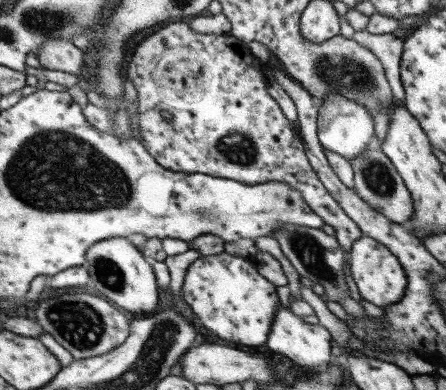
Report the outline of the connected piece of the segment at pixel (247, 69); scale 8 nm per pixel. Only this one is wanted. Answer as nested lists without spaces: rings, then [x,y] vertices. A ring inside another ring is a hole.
[[[175,22],[158,29],[158,31],[148,35],[144,41],[140,42],[131,55],[128,67],[126,67],[126,77],[132,81],[138,93],[137,111],[139,113],[138,128],[140,137],[144,145],[147,146],[147,150],[156,158],[156,161],[166,169],[176,173],[205,173],[206,175],[213,175],[214,177],[240,181],[245,185],[261,185],[270,182],[279,182],[288,185],[292,190],[299,191],[304,195],[304,201],[308,201],[308,205],[310,205],[317,214],[320,214],[320,217],[324,218],[324,223],[335,229],[336,238],[338,238],[340,244],[344,246],[344,254],[349,254],[352,243],[358,240],[359,237],[362,237],[363,232],[359,229],[359,226],[344,213],[343,206],[340,205],[340,202],[329,192],[327,187],[324,186],[319,173],[316,172],[314,166],[311,164],[300,130],[296,129],[293,121],[286,119],[286,115],[284,115],[282,107],[278,105],[278,101],[268,93],[266,83],[264,83],[263,79],[263,68],[266,65],[267,64],[259,61],[250,53],[246,42],[237,39],[237,37],[232,34],[215,35],[212,33],[198,33],[198,31],[194,31],[194,29],[190,27],[188,22]]]

